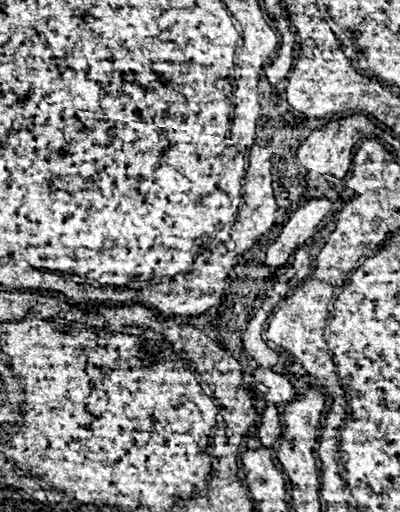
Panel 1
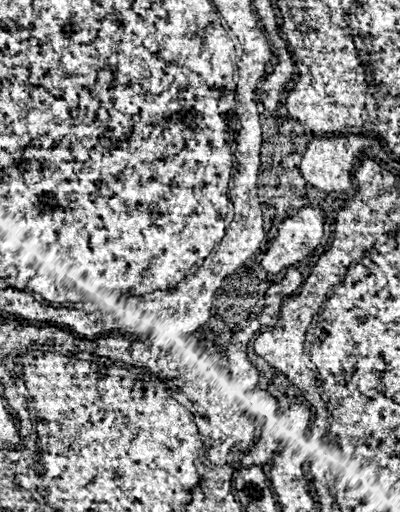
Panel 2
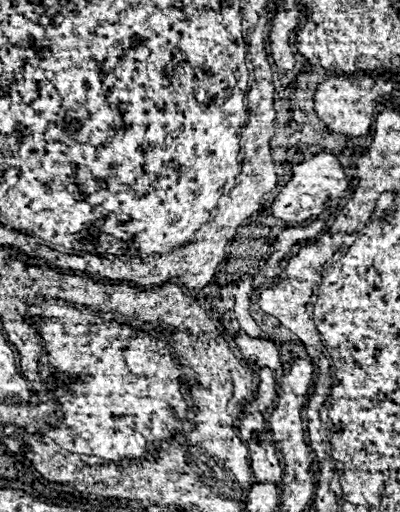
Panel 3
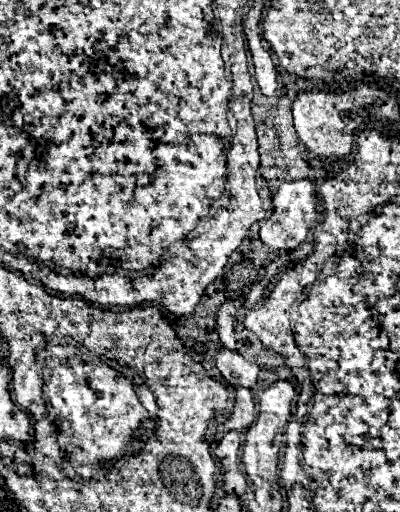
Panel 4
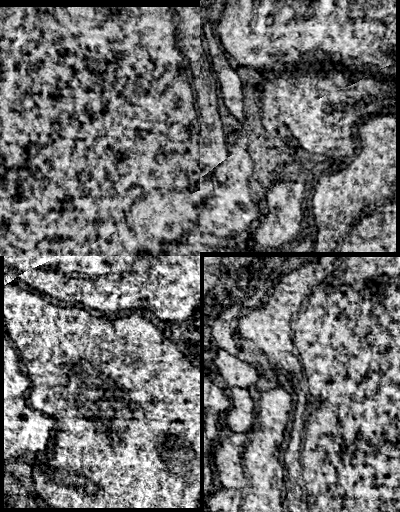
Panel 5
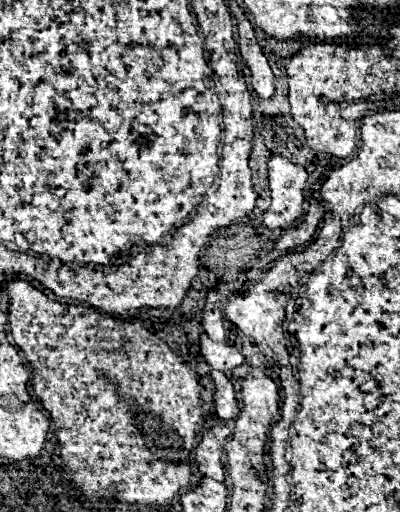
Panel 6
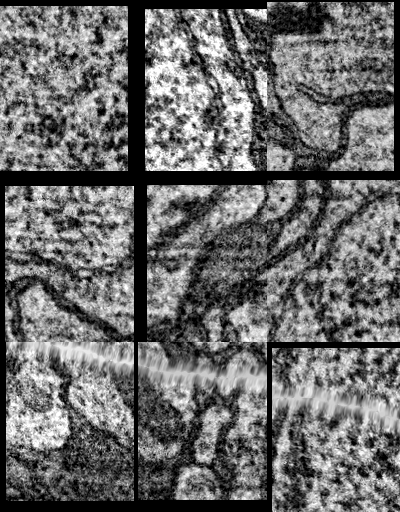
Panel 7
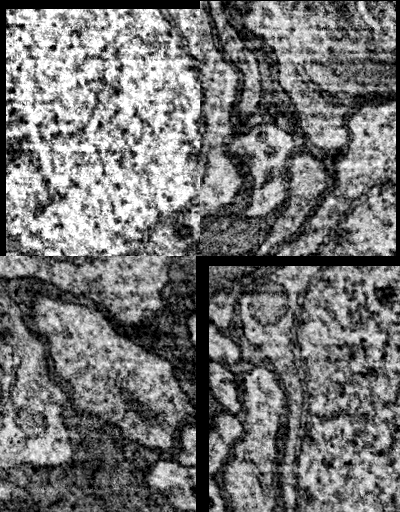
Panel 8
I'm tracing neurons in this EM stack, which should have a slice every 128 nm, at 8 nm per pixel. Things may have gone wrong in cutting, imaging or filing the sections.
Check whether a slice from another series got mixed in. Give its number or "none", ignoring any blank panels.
none

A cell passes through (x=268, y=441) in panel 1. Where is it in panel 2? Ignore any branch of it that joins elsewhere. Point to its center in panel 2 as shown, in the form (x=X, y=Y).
(x=260, y=455)

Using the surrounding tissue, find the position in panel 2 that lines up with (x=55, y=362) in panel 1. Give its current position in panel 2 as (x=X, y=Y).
(x=56, y=389)

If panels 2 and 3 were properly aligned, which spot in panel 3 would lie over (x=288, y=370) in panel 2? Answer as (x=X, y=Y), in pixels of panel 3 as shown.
(x=297, y=327)

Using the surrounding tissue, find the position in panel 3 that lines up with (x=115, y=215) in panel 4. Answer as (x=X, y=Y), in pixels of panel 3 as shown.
(x=138, y=202)

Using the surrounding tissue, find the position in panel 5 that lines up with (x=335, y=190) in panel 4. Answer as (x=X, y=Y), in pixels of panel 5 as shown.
(x=331, y=194)

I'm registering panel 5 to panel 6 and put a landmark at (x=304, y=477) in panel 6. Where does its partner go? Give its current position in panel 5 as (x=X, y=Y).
(x=310, y=485)

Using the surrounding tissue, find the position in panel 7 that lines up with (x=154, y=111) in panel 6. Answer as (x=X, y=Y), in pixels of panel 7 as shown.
(x=153, y=115)

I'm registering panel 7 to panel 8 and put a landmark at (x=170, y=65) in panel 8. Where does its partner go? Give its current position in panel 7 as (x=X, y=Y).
(x=168, y=61)

